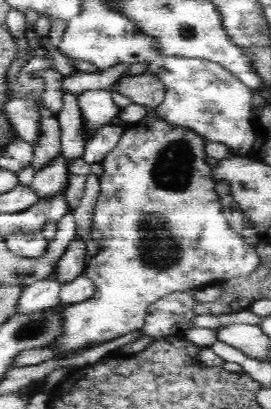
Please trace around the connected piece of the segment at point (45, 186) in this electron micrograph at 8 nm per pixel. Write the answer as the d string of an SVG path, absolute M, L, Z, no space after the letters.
M60 152L57 160L46 168L36 171L31 184L34 193L41 198L53 198L58 194L63 194L68 189L67 165Z

